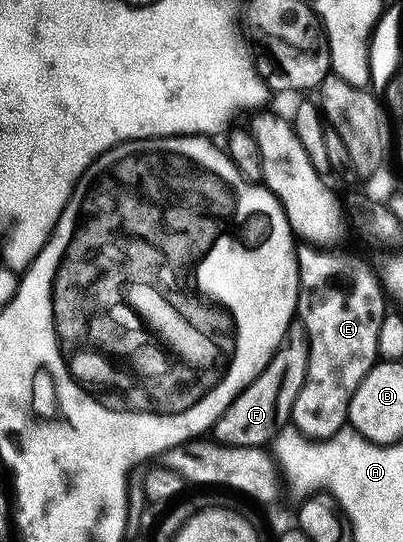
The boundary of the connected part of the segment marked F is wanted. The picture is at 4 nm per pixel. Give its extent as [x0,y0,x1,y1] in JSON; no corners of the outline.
[212,322,310,448]

